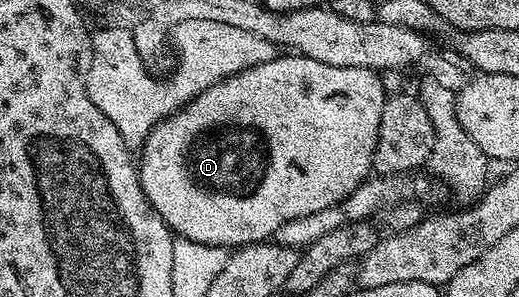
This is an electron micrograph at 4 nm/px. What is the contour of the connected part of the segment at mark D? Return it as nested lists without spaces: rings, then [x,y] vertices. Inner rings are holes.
[[[279,55],[273,61],[250,65],[247,71],[239,71],[207,87],[207,91],[200,93],[194,101],[157,122],[145,136],[139,149],[139,176],[145,197],[178,238],[222,247],[256,245],[259,241],[270,240],[279,227],[283,227],[283,223],[291,223],[291,219],[303,219],[305,215],[315,215],[315,211],[323,211],[323,207],[331,207],[347,199],[347,195],[351,195],[351,191],[355,191],[355,187],[359,187],[370,176],[379,135],[379,115],[383,115],[386,96],[384,80],[372,69],[331,67],[328,63],[319,63],[319,59],[300,55]]]

